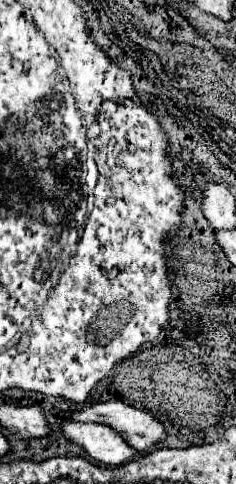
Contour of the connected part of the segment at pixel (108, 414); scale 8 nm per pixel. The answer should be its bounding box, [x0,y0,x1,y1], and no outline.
[67,401,167,451]

